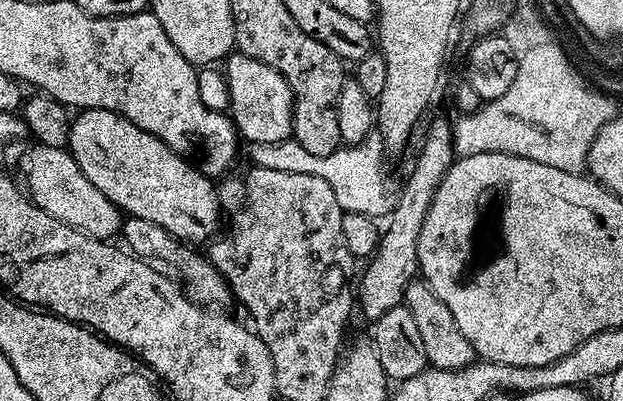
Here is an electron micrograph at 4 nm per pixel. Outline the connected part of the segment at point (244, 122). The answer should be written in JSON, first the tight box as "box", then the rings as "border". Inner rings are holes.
{"box":[222,50,292,144],"border":[[[236,50],[223,61],[222,71],[230,86],[228,112],[237,133],[243,139],[245,136],[248,144],[282,142],[292,136],[292,91],[278,70]]]}

